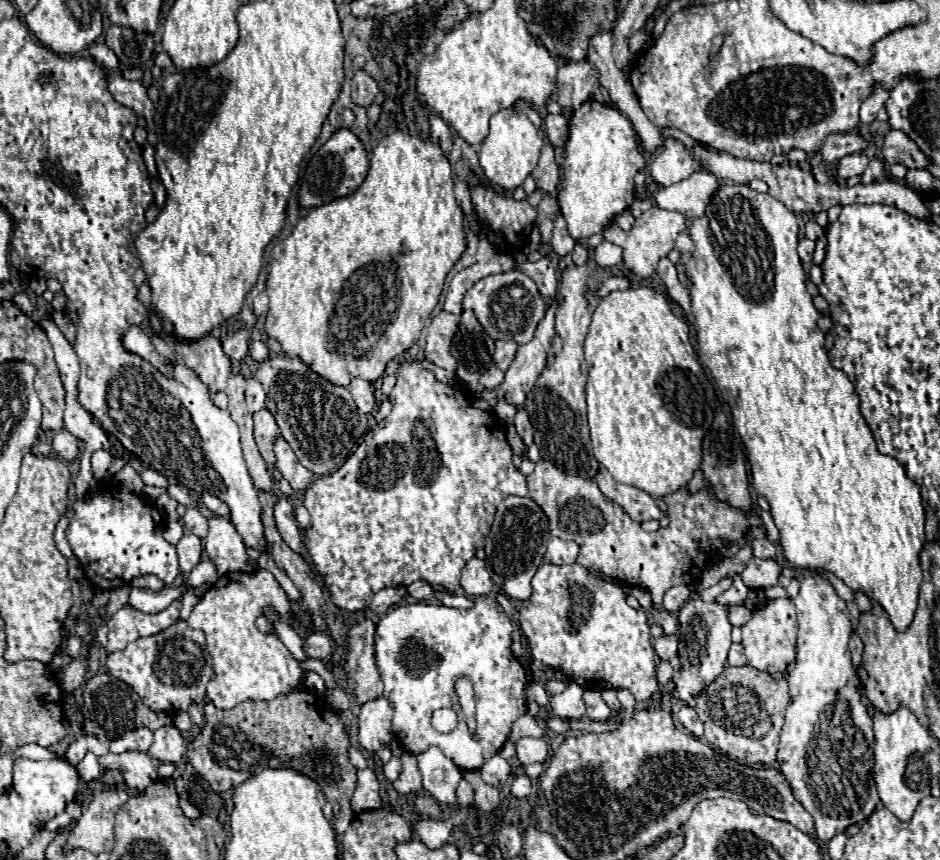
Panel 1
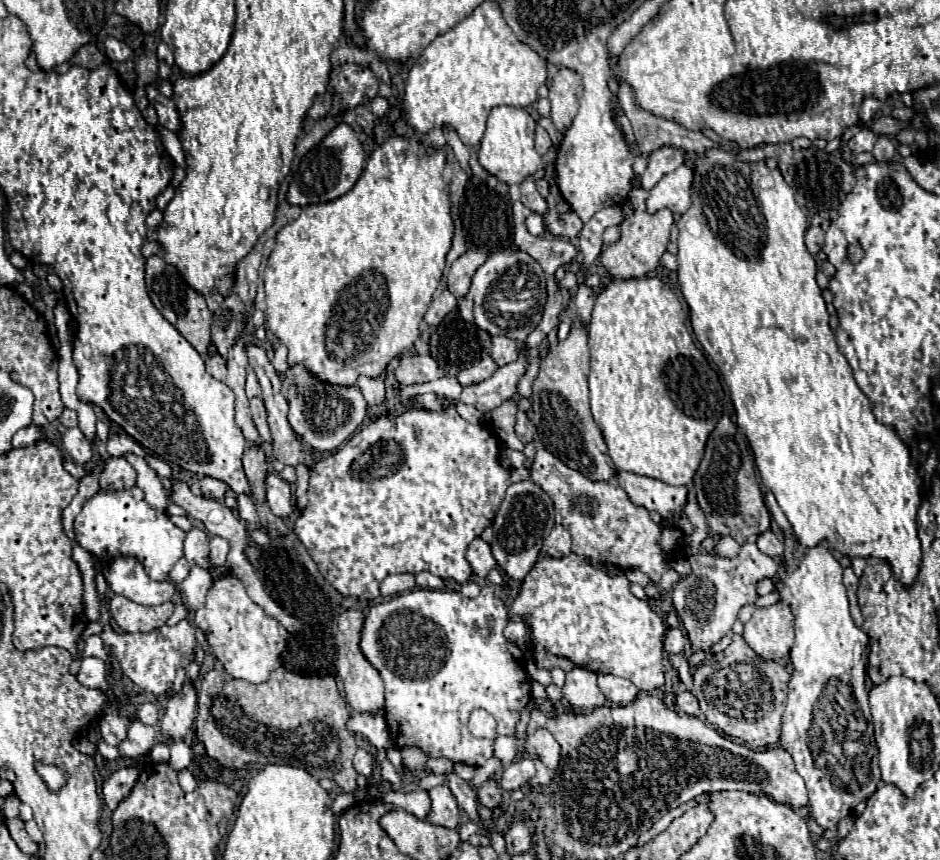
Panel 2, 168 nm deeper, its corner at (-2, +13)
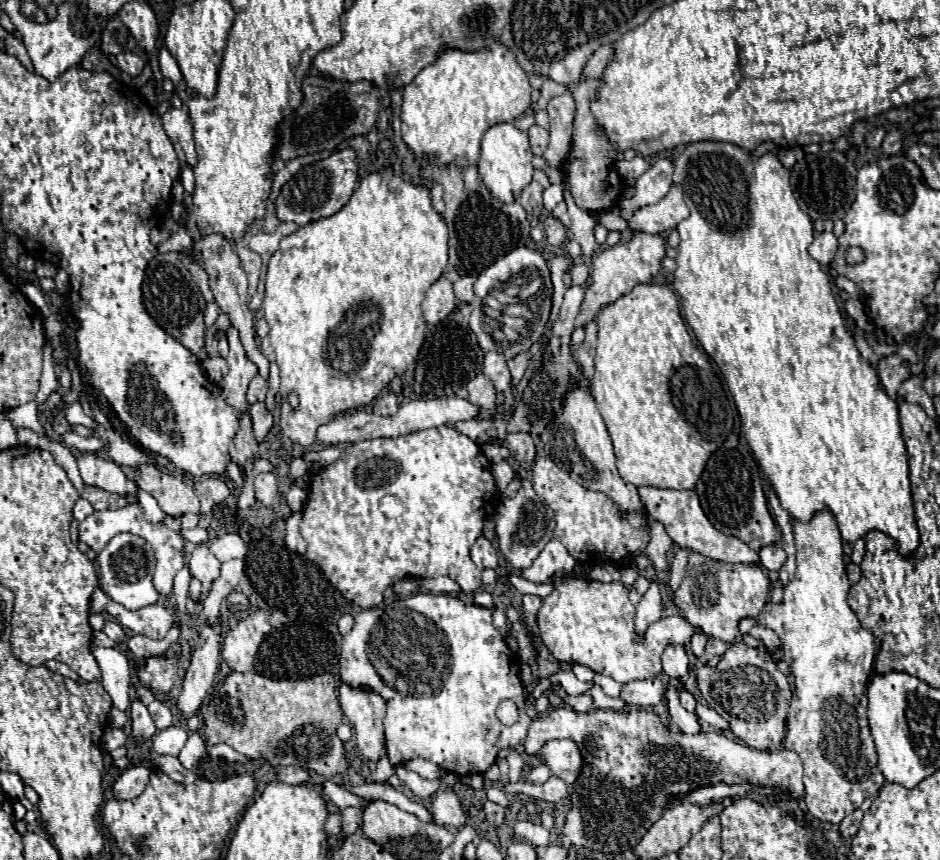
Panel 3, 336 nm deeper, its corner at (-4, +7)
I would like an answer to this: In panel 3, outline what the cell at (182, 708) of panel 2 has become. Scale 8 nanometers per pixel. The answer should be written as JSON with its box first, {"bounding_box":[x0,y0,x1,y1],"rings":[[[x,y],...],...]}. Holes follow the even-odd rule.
{"bounding_box":[178,622,222,718],"rings":[[[216,622],[214,626],[202,624],[198,648],[192,654],[192,662],[186,670],[182,690],[178,696],[178,710],[184,718],[190,718],[198,712],[202,700],[212,690],[216,666],[220,660],[220,632],[222,626]]]}

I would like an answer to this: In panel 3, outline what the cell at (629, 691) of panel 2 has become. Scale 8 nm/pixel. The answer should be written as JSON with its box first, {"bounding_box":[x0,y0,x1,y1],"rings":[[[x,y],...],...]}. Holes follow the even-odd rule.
{"bounding_box":[620,676,664,708],"rings":[[[660,676],[654,678],[654,680],[628,682],[628,684],[624,684],[620,698],[626,704],[634,704],[634,706],[640,706],[640,708],[656,706],[664,698],[664,682],[660,680]]]}

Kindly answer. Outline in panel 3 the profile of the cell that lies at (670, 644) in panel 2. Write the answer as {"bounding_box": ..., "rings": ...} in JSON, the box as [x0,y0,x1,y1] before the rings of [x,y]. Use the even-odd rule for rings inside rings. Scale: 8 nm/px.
{"bounding_box":[662,644,688,678],"rings":[[[670,644],[662,654],[664,674],[670,678],[680,678],[688,672],[688,652],[682,644]]]}

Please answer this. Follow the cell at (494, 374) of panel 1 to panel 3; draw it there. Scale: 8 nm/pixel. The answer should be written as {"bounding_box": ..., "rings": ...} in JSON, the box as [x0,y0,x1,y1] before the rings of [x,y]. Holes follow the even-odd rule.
{"bounding_box":[466,374,496,418],"rings":[[[478,374],[476,378],[472,378],[468,384],[466,384],[466,390],[468,390],[468,400],[482,406],[482,412],[478,414],[480,418],[490,418],[496,414],[496,390],[492,388],[492,382],[484,376],[484,374]]]}

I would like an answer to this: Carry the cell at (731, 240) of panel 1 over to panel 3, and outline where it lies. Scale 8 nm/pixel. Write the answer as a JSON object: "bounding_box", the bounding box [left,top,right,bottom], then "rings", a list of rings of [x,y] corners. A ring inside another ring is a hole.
{"bounding_box":[674,142,920,556],"rings":[[[694,142],[688,144],[674,160],[674,182],[682,186],[684,202],[690,208],[690,216],[678,224],[680,246],[678,246],[678,270],[674,272],[674,288],[682,298],[684,314],[694,330],[694,336],[706,350],[708,358],[716,362],[726,384],[734,396],[734,404],[738,408],[742,420],[742,432],[746,442],[750,444],[760,468],[768,476],[774,492],[780,498],[780,504],[794,520],[808,522],[816,512],[828,510],[834,514],[838,522],[838,530],[842,540],[854,544],[864,538],[870,530],[880,530],[896,542],[900,556],[910,556],[920,546],[920,536],[914,518],[912,492],[908,480],[908,452],[900,434],[898,420],[898,404],[886,392],[878,390],[878,378],[870,362],[866,362],[858,348],[854,346],[854,338],[846,330],[846,320],[840,314],[840,308],[832,296],[830,280],[822,272],[820,264],[808,254],[808,246],[812,244],[812,220],[800,210],[792,188],[790,188],[790,172],[778,162],[774,154],[764,154],[762,158],[752,158],[746,150],[728,144],[728,142]]]}

